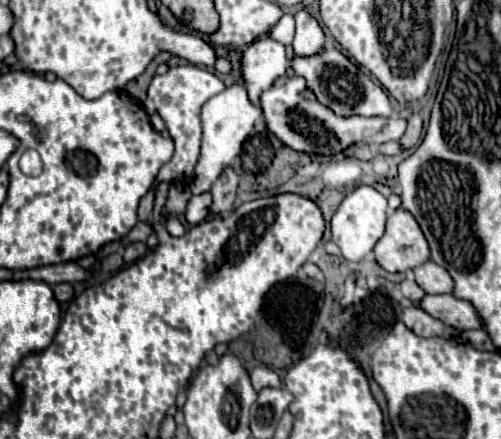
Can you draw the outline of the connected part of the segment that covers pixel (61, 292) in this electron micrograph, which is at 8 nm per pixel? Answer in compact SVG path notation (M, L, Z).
M66 282L56 284L56 286L54 286L54 296L56 296L58 302L66 302L66 300L70 300L70 298L74 296L74 288L72 288L72 284L66 284Z

